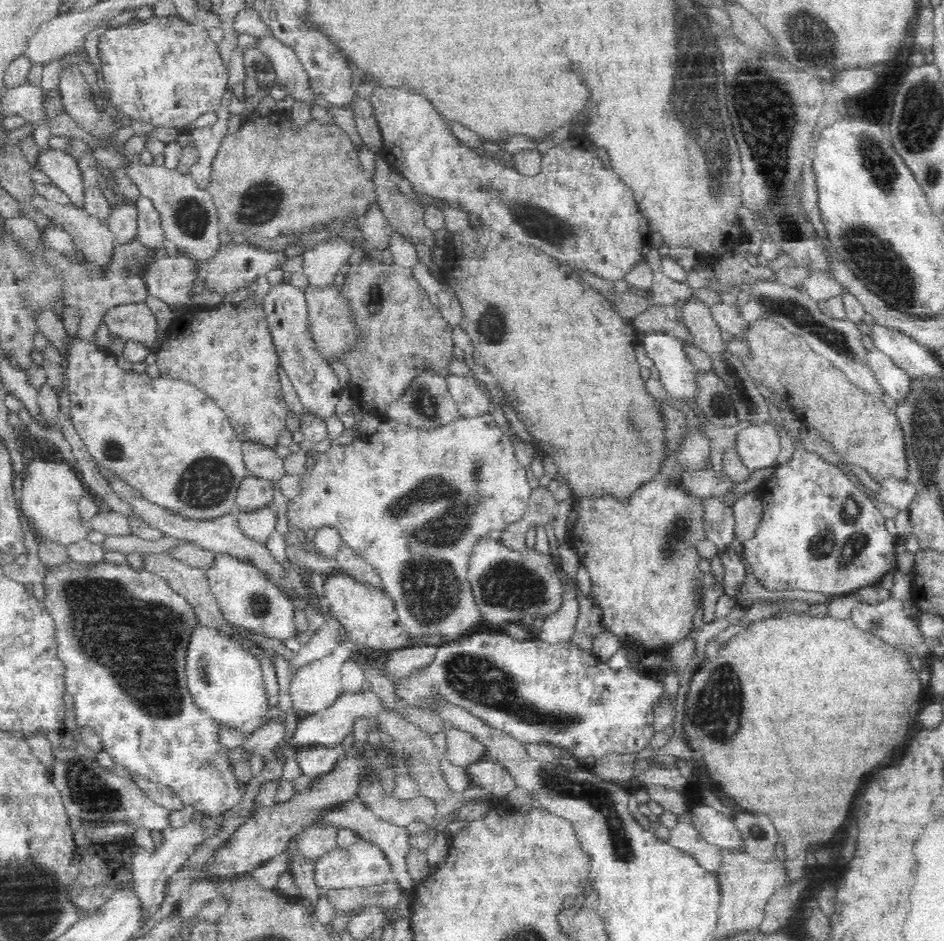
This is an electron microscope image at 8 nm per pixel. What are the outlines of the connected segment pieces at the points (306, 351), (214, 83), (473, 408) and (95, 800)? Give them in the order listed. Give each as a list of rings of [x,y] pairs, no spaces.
[[[282,282],[271,287],[271,291],[262,299],[282,370],[286,372],[286,376],[302,404],[303,414],[312,415],[324,421],[328,416],[335,414],[340,390],[343,388],[338,383],[334,371],[329,367],[327,359],[318,350],[317,340],[312,334],[309,304],[305,291],[292,283]]]
[[[153,15],[151,18],[146,19],[135,18],[130,20],[127,24],[118,26],[117,28],[108,28],[99,38],[98,52],[103,79],[110,93],[109,99],[112,104],[116,106],[116,110],[122,112],[121,117],[124,118],[126,122],[131,120],[142,120],[142,122],[146,122],[146,124],[152,124],[154,128],[163,126],[176,128],[179,132],[186,132],[199,116],[202,116],[205,112],[210,112],[212,110],[217,111],[219,109],[223,97],[225,96],[225,91],[227,90],[226,87],[229,78],[226,77],[226,69],[224,69],[224,63],[222,63],[222,59],[220,58],[218,45],[210,39],[206,28],[190,24],[188,20],[183,20],[178,15],[174,17],[158,17]]]
[[[447,376],[447,389],[456,403],[460,417],[477,417],[488,412],[489,398],[472,377]]]
[[[64,746],[62,749],[54,748],[54,751],[55,769],[52,780],[60,791],[68,815],[72,814],[98,825],[122,822],[134,829],[148,828],[151,831],[163,831],[172,827],[171,810],[156,804],[135,782],[117,776],[112,770],[103,769],[99,763],[91,763],[92,760],[86,760]]]

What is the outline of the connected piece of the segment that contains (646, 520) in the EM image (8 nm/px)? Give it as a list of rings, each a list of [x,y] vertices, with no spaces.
[[[684,473],[681,474],[681,478],[678,476],[665,476],[658,475],[651,481],[648,481],[645,485],[640,487],[640,490],[634,492],[630,504],[621,504],[614,498],[582,498],[578,501],[574,501],[575,513],[572,516],[572,522],[566,530],[566,542],[570,545],[570,548],[576,552],[578,556],[579,567],[584,568],[590,577],[591,589],[593,594],[593,602],[600,610],[602,610],[602,622],[601,625],[610,632],[619,636],[619,640],[622,644],[630,644],[634,647],[642,646],[647,649],[662,650],[665,648],[665,644],[678,644],[683,640],[688,639],[688,634],[692,632],[694,626],[694,616],[698,610],[705,612],[705,594],[708,588],[704,586],[704,575],[706,572],[700,569],[699,562],[704,559],[700,556],[698,543],[708,541],[707,524],[705,523],[705,508],[706,499],[702,495],[694,495],[692,490],[689,490],[685,486]]]

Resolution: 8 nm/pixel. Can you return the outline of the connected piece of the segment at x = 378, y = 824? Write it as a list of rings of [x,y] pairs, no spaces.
[[[348,799],[334,804],[334,806],[328,806],[324,810],[320,810],[320,814],[314,818],[316,825],[322,825],[323,827],[332,827],[336,830],[348,829],[355,838],[369,840],[375,842],[381,849],[387,854],[388,860],[393,870],[393,879],[398,880],[408,891],[409,896],[412,892],[412,884],[409,884],[409,878],[406,874],[406,862],[407,856],[413,849],[410,840],[410,831],[403,826],[396,826],[390,823],[386,823],[380,819],[376,819],[372,812],[368,812],[368,809],[358,801],[358,799]]]

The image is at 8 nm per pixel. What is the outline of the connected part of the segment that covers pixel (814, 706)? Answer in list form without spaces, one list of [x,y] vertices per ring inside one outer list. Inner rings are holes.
[[[787,610],[780,617],[762,619],[747,629],[734,635],[723,649],[712,659],[697,669],[697,675],[690,681],[685,705],[684,728],[688,744],[692,750],[700,752],[708,774],[715,782],[722,786],[722,790],[738,804],[742,811],[760,812],[766,814],[772,824],[778,828],[780,842],[784,845],[785,862],[788,881],[795,880],[804,875],[808,848],[821,847],[828,844],[848,820],[852,800],[862,786],[862,780],[868,772],[878,768],[884,760],[888,760],[898,744],[904,742],[910,724],[910,702],[920,700],[922,684],[918,673],[914,671],[908,653],[896,646],[882,640],[873,632],[856,628],[849,618],[836,620],[830,617],[811,617],[802,610]]]

